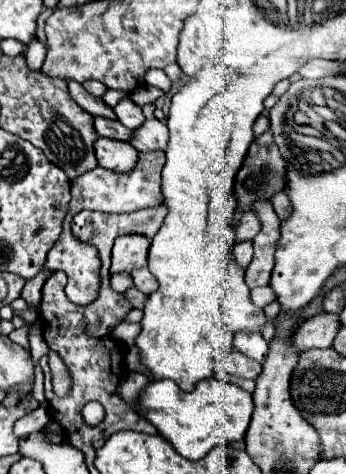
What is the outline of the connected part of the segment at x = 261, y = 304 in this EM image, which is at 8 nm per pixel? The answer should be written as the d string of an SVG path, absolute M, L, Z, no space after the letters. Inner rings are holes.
M256 287L250 291L250 297L252 297L252 303L258 305L258 309L264 309L268 303L274 301L274 293L270 287Z

